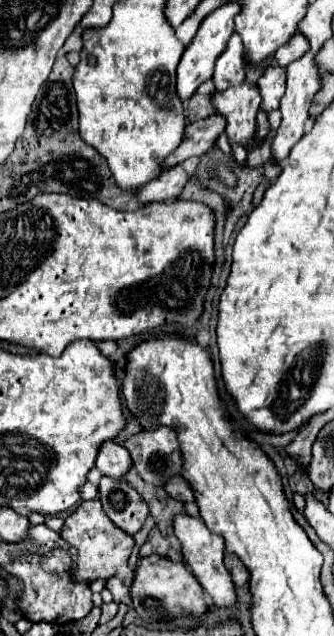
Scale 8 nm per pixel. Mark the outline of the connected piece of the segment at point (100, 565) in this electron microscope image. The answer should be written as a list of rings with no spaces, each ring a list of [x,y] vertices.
[[[99,499],[83,501],[83,505],[65,519],[65,527],[59,531],[59,535],[79,551],[77,571],[71,575],[73,581],[95,581],[117,575],[117,571],[127,565],[133,549],[133,537],[125,535],[125,531],[117,531],[117,527],[109,523]]]

